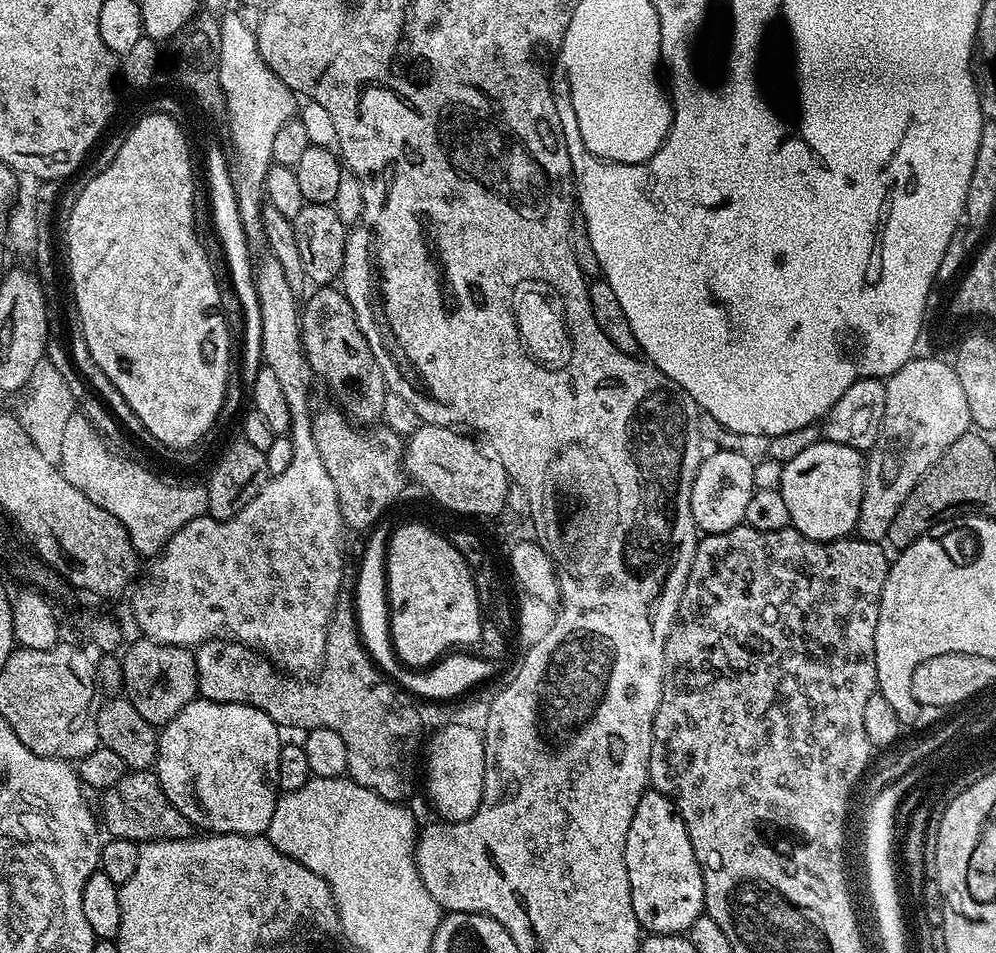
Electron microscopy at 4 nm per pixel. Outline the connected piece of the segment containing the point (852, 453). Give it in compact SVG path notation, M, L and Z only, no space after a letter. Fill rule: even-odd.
M829 440L810 446L810 450L802 450L798 458L790 458L790 462L782 470L779 492L789 510L791 527L797 528L811 540L839 540L855 533L864 493L865 463L865 457L858 450L850 446L838 446Z

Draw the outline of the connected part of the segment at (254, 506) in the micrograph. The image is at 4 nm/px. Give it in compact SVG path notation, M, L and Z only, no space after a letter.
M260 278L256 282L262 314L262 364L274 370L286 397L286 406L290 409L287 435L292 438L294 458L282 474L268 479L254 502L250 502L250 506L243 508L234 518L213 520L205 514L186 522L151 561L153 564L148 568L148 576L141 575L131 585L130 593L132 616L149 640L191 649L208 640L227 638L238 644L255 646L285 673L308 678L324 667L328 626L332 623L332 613L338 607L336 595L344 580L346 525L338 506L338 490L334 490L334 481L326 472L322 454L318 452L318 442L314 440L314 407L308 402L314 373L302 346L302 304L299 299L296 301L298 292L290 286L290 282L275 279Z

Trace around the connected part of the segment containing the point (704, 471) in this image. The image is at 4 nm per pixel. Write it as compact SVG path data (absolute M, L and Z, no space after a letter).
M712 450L709 456L707 453L701 459L690 494L690 510L701 533L728 532L745 523L746 506L754 491L754 470L753 461L747 460L744 455L743 451Z

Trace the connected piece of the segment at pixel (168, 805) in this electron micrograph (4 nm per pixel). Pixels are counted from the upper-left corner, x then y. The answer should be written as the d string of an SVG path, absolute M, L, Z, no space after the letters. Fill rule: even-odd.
M129 770L121 780L114 782L114 786L110 786L102 793L102 800L104 800L102 824L109 837L117 836L127 840L147 842L150 840L187 840L193 835L193 824L172 805L170 798L166 798L166 794L160 785L160 779L156 777L155 771Z

